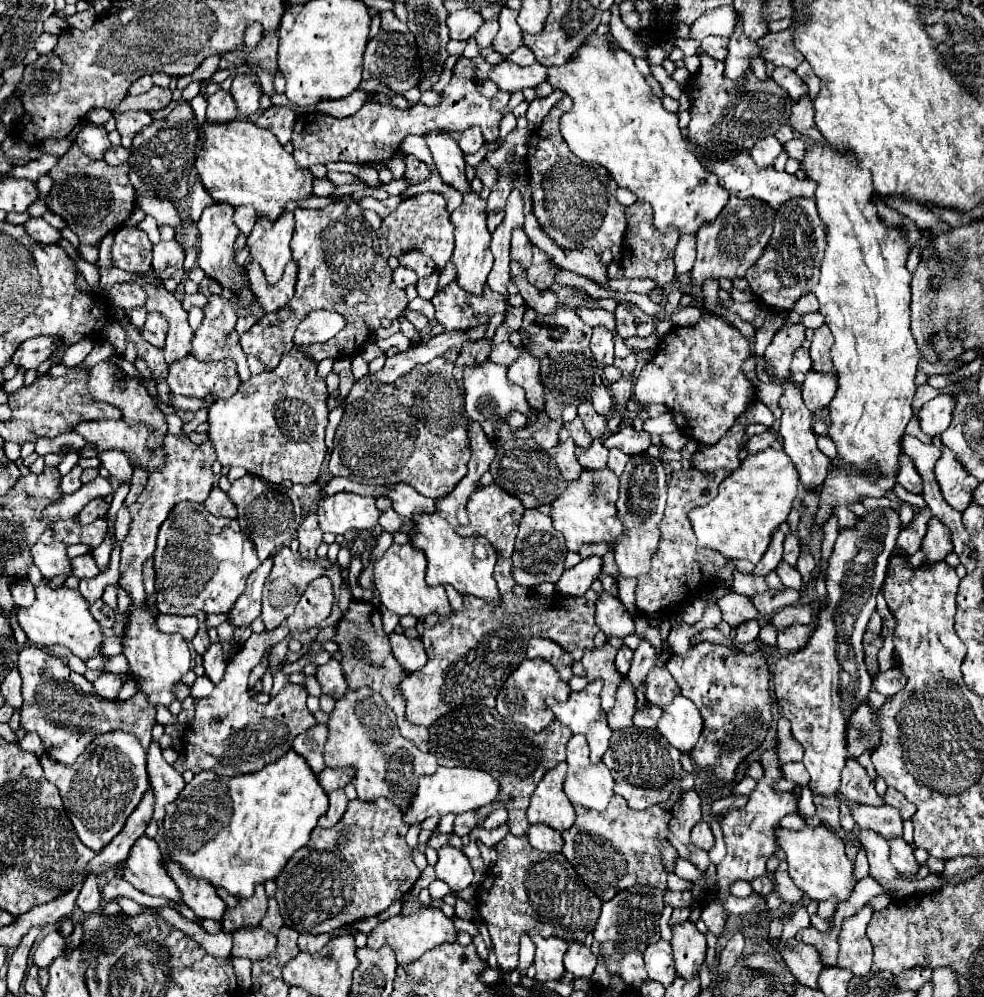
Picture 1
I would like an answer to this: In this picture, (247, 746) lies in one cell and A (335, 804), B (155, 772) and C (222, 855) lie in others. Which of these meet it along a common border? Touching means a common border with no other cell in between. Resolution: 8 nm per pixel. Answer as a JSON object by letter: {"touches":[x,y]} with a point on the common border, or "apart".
{"A":"apart","B":{"touches":[176,769]},"C":{"touches":[244,773]}}

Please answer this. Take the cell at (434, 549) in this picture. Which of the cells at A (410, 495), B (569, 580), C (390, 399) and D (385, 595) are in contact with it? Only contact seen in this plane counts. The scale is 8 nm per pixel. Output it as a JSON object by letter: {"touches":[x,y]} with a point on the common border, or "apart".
{"A":{"touches":[423,512]},"B":"apart","C":{"touches":[467,463]},"D":{"touches":[425,565]}}

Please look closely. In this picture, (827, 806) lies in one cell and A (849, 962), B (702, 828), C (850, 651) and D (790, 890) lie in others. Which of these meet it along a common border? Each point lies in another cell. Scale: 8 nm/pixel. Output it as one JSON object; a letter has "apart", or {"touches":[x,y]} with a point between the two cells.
{"A":"apart","B":"apart","C":{"touches":[824,795]},"D":"apart"}

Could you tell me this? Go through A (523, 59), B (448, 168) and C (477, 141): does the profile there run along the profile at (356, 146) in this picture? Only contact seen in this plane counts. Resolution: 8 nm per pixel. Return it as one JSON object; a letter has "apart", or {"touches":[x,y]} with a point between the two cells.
{"A":"apart","B":{"touches":[434,131]},"C":{"touches":[480,130]}}

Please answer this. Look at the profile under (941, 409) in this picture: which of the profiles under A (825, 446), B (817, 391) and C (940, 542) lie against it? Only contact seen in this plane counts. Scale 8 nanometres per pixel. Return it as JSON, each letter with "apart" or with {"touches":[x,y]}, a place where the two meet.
{"A":"apart","B":"apart","C":"apart"}

